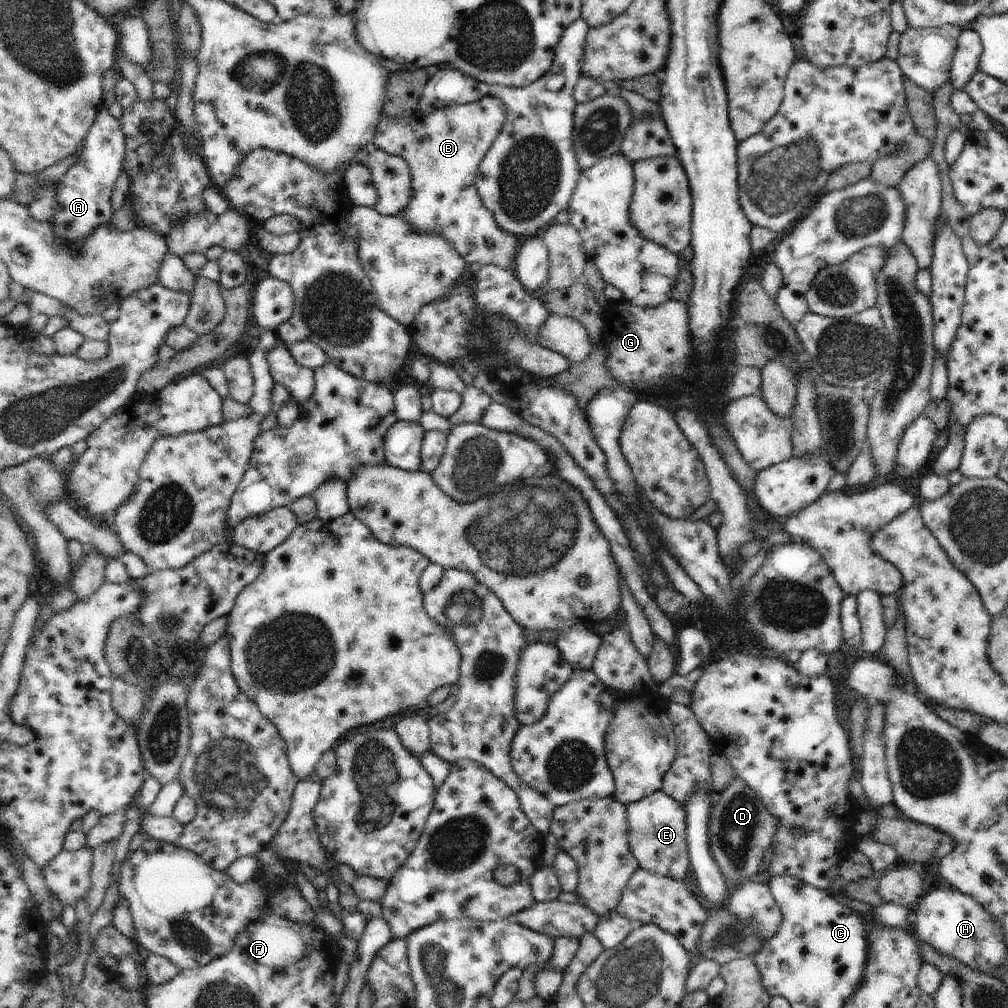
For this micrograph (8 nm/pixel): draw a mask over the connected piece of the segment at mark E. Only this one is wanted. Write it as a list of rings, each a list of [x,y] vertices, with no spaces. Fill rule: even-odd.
[[[662,789],[654,791],[650,796],[627,806],[628,844],[632,854],[638,859],[639,867],[661,874],[678,881],[684,880],[691,862],[687,845],[687,810],[685,805],[674,800]]]

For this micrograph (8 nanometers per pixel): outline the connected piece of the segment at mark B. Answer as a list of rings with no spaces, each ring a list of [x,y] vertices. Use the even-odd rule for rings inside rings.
[[[486,95],[479,101],[448,106],[427,115],[388,117],[382,112],[373,143],[391,155],[401,156],[412,175],[412,198],[403,217],[419,233],[436,233],[447,238],[467,265],[496,265],[513,270],[522,242],[502,232],[491,210],[484,206],[474,179],[479,164],[498,136],[506,118],[504,103]]]

